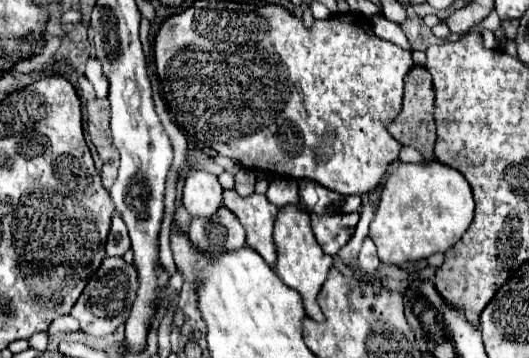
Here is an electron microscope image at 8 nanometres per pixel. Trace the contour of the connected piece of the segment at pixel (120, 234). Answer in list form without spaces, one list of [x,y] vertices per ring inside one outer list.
[[[114,213],[112,227],[106,241],[106,255],[110,257],[122,257],[130,249],[130,237],[126,235],[126,225],[122,223],[120,215]]]

